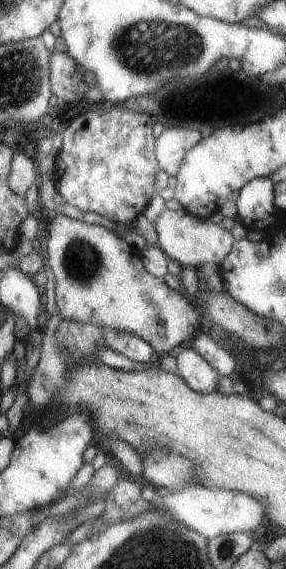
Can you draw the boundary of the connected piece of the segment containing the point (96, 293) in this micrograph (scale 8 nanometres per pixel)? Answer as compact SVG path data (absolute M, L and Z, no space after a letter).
M57 213L52 215L50 217L50 221L43 226L43 232L46 235L46 245L44 244L44 249L46 248L46 254L48 254L48 266L50 266L50 270L52 270L52 274L54 274L55 312L59 314L62 319L76 321L85 325L94 325L96 328L114 329L136 335L137 337L143 338L153 348L153 352L158 356L174 353L176 350L188 343L196 332L199 332L195 310L185 299L185 295L182 290L172 290L166 285L166 283L164 283L162 277L155 277L148 274L142 266L140 253L133 247L133 245L127 244L122 237L116 235L114 231L107 229L104 226L88 224L82 219L72 219Z

